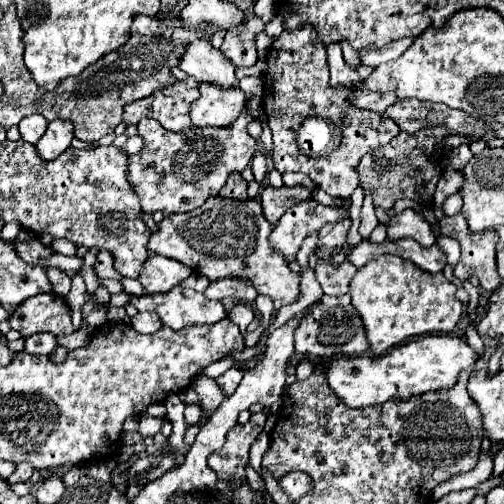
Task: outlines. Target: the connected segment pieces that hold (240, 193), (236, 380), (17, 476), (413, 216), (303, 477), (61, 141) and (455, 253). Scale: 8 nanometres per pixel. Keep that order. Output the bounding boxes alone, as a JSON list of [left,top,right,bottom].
[[220,172,248,200],[216,368,244,394],[8,464,34,484],[386,208,434,246],[278,472,312,502],[36,120,74,160],[436,234,460,267]]

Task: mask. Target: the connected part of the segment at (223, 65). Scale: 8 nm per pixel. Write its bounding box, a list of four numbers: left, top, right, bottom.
[180,40,238,90]

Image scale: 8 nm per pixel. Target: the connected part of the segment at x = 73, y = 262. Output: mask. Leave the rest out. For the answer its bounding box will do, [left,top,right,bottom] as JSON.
[42,254,82,276]

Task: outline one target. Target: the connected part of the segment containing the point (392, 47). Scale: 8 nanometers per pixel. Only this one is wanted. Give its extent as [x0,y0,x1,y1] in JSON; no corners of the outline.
[358,38,414,66]

